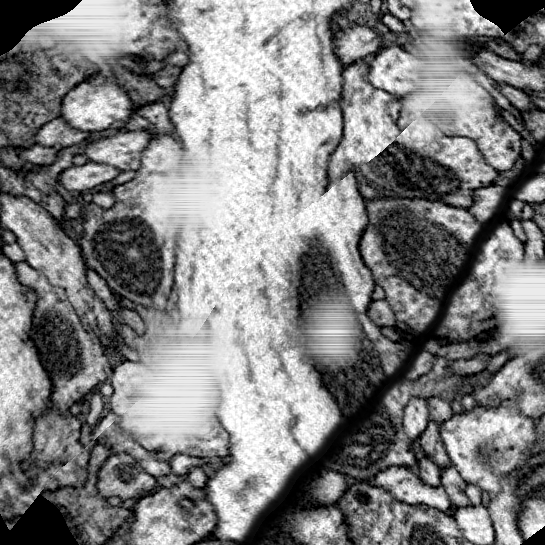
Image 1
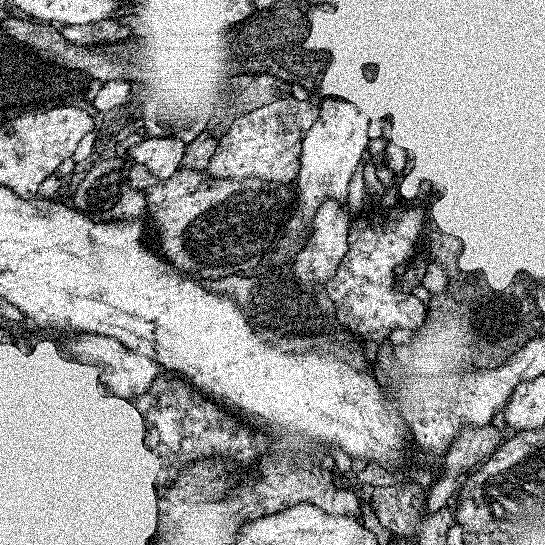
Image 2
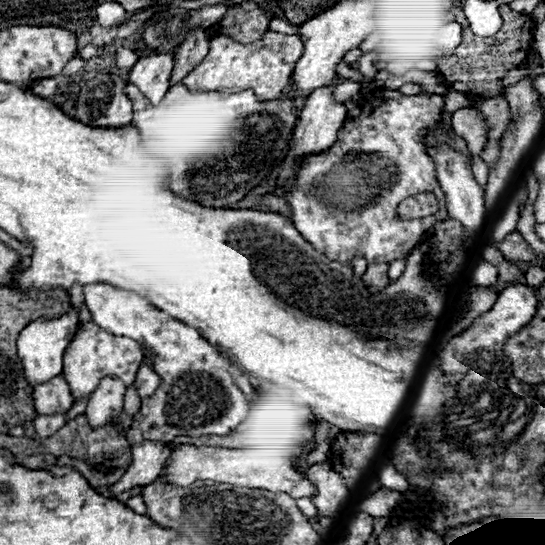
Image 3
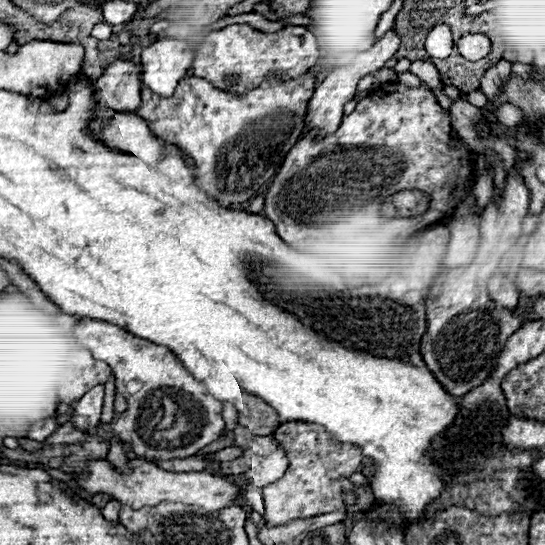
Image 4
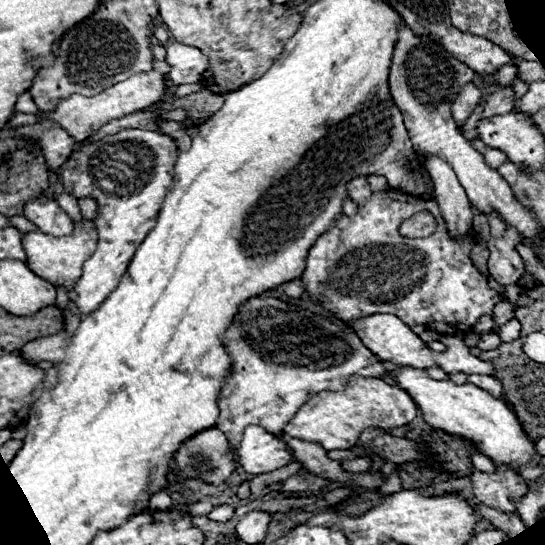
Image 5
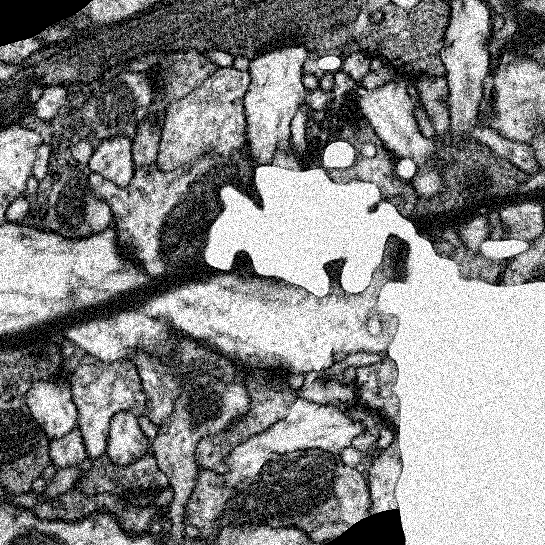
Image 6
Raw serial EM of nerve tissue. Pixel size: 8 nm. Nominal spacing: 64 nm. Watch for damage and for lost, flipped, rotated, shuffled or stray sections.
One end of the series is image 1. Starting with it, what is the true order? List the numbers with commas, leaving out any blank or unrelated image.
1, 4, 5, 3, 6, 2

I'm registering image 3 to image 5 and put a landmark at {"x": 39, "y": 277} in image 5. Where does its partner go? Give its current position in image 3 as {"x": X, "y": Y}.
{"x": 67, "y": 343}

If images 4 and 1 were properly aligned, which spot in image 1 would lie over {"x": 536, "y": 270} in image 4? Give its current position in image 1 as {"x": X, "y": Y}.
{"x": 441, "y": 443}

